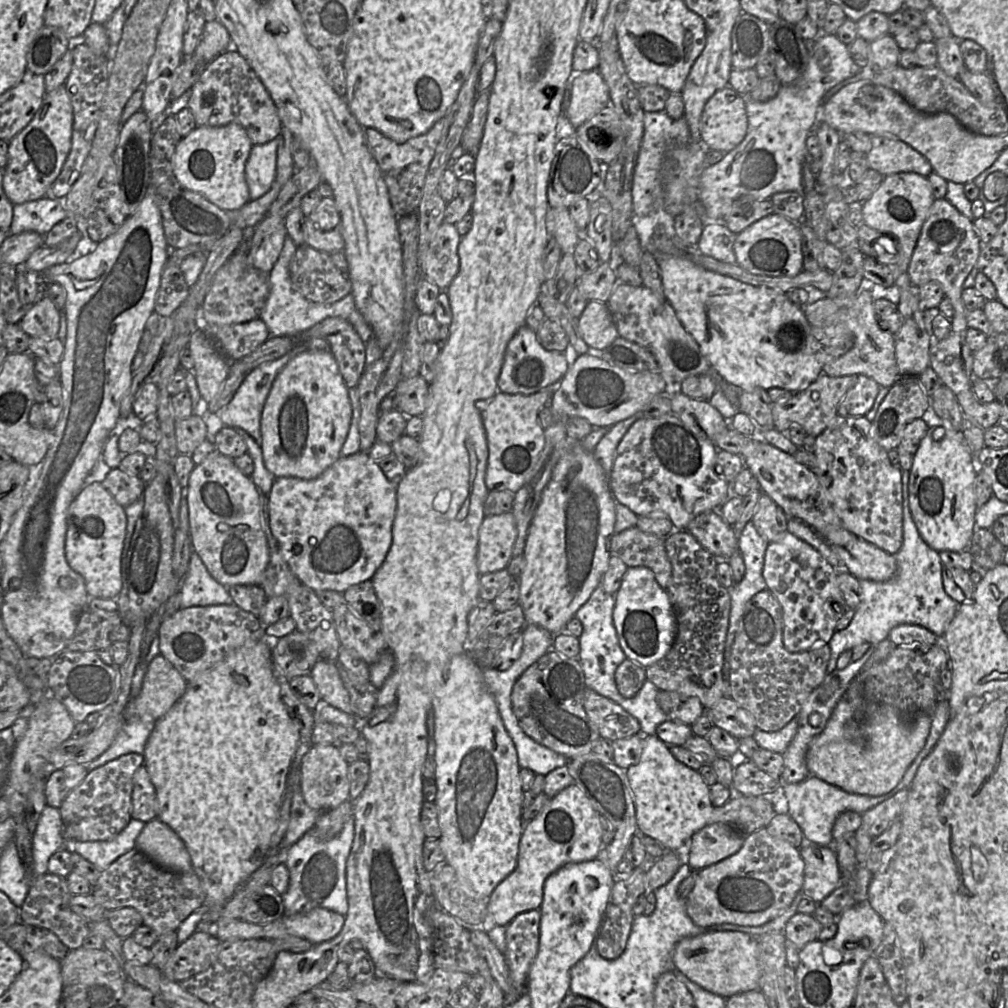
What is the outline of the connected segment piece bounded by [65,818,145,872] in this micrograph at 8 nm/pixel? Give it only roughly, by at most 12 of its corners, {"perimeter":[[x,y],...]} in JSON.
{"perimeter":[[131,818],[114,838],[66,841],[101,872],[136,847],[145,823]]}

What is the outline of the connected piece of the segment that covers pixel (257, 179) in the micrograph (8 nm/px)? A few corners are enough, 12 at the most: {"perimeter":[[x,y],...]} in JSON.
{"perimeter":[[279,140],[253,145],[245,166],[251,201],[275,181]]}

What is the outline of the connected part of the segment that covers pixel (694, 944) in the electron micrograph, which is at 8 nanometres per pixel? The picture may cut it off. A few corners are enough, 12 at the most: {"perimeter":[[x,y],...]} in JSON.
{"perimeter":[[755,936],[680,940],[674,967],[729,998],[761,990]]}

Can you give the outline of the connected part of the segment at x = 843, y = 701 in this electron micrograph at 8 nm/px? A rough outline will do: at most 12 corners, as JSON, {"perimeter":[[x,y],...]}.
{"perimeter":[[854,679],[806,764],[845,792],[890,792],[931,715],[865,704]]}

